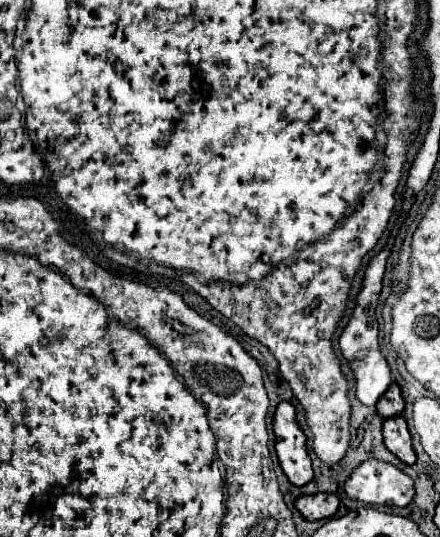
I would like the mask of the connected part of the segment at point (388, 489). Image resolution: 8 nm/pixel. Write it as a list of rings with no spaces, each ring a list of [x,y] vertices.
[[[369,458],[347,478],[345,494],[367,504],[391,504],[403,508],[413,500],[415,490],[413,480],[405,472],[383,460]]]

